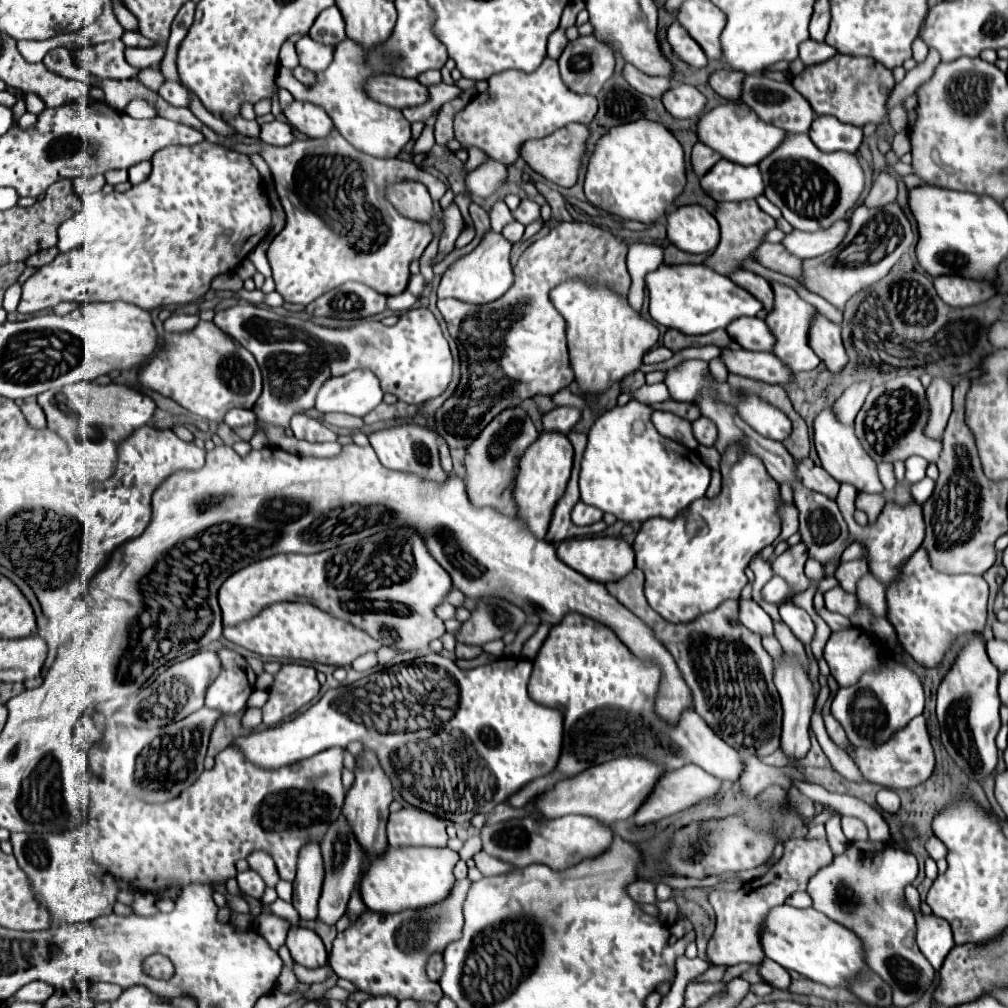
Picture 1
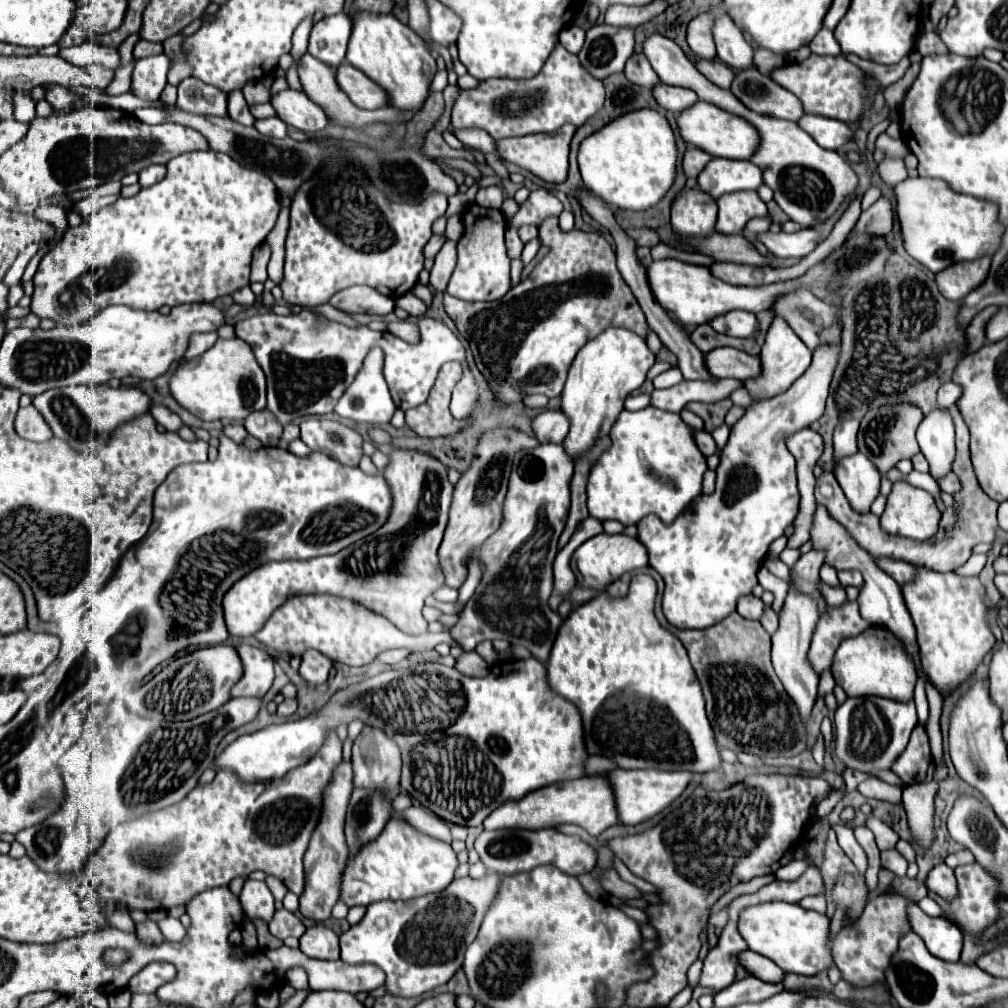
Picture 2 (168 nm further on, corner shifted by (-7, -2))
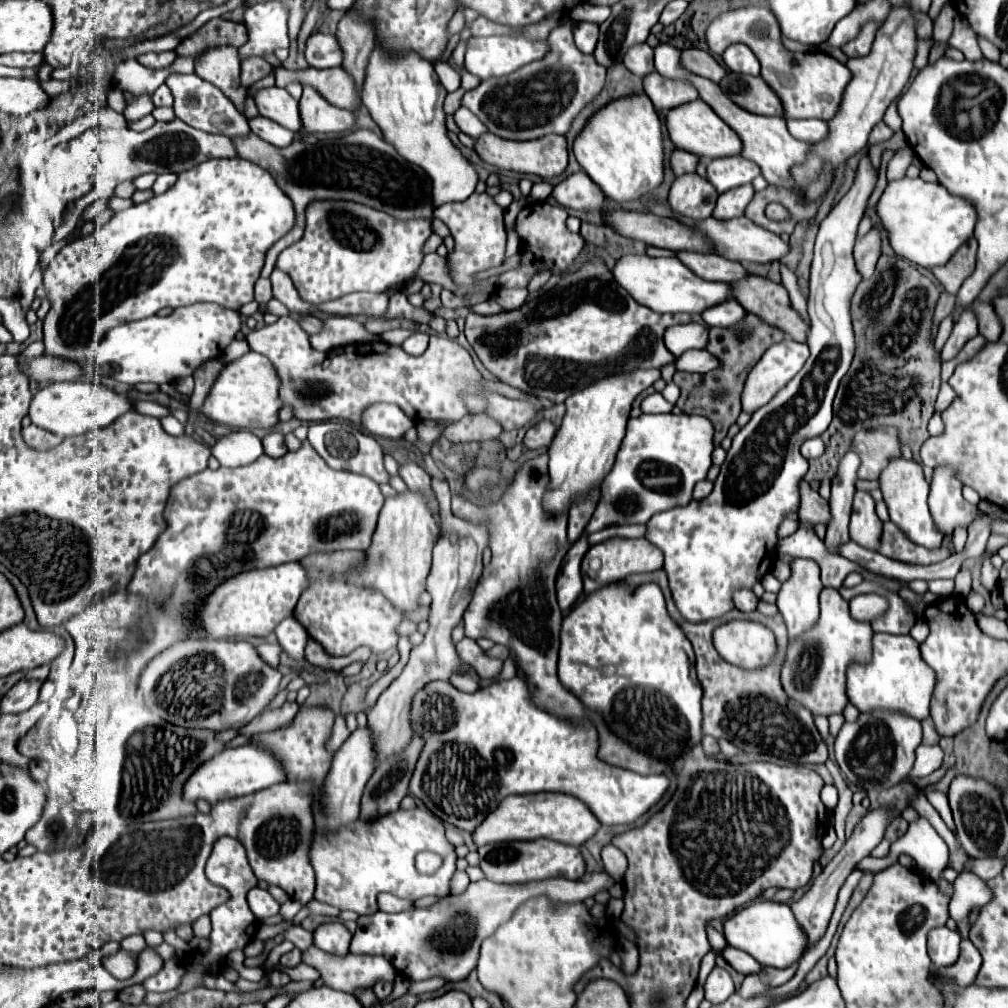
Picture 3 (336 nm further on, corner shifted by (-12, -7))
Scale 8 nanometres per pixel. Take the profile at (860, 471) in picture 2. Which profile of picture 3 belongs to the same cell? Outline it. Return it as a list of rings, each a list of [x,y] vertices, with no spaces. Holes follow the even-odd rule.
[[[856,491],[850,517],[850,539],[870,551],[878,551],[882,521],[874,511],[874,499],[868,491]]]

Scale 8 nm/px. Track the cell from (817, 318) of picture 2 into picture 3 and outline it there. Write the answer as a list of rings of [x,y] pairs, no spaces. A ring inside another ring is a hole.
[[[746,275],[736,283],[730,283],[734,299],[750,313],[756,313],[766,323],[780,327],[794,341],[804,341],[808,335],[808,325],[792,309],[788,291],[782,283],[772,283],[766,277]]]

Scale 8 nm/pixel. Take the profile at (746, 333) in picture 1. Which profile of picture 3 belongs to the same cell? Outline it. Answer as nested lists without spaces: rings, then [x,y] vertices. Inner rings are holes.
[[[726,299],[724,303],[712,305],[706,311],[702,311],[702,319],[708,327],[730,327],[730,325],[738,323],[738,319],[742,319],[742,315],[746,315],[746,311],[734,299]]]

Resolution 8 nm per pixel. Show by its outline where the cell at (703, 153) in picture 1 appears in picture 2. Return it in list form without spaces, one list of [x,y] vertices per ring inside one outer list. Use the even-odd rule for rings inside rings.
[[[689,146],[685,156],[683,156],[683,172],[687,178],[697,178],[699,172],[711,162],[713,156],[709,156],[707,152],[703,152],[701,148],[693,148]]]

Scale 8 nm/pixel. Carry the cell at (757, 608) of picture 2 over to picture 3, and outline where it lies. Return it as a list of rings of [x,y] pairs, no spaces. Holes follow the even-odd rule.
[[[740,589],[740,591],[734,591],[732,601],[734,601],[734,607],[740,611],[754,611],[758,597],[750,589]]]

